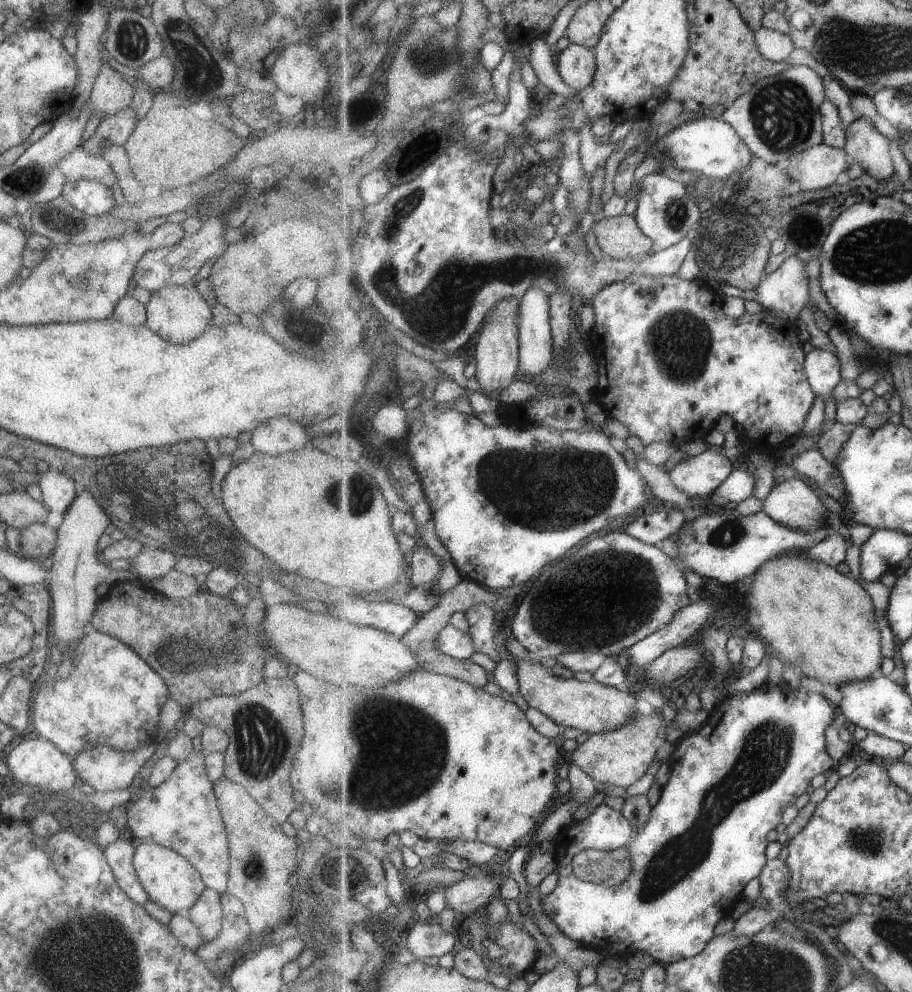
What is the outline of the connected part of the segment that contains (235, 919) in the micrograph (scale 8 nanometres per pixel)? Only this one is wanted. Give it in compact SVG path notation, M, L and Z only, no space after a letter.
M228 891L223 892L220 895L220 904L223 912L223 918L221 921L221 932L219 932L219 936L210 943L204 943L201 947L197 948L194 953L204 961L215 960L217 956L221 956L223 952L234 952L237 950L239 953L242 949L246 950L247 936L250 933L245 914L243 904L237 900L237 898L233 898Z

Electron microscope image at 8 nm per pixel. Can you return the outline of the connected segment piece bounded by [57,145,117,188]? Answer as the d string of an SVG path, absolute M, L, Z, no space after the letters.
M81 145L77 146L73 152L69 152L67 156L63 156L57 162L59 170L67 181L74 181L82 178L85 180L98 180L101 184L105 184L107 188L117 182L117 178L111 170L111 166L105 162L100 156L91 156L87 154Z

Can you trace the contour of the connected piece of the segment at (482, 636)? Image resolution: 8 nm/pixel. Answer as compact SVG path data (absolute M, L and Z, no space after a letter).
M474 603L463 612L468 625L467 631L471 635L473 646L475 646L475 652L481 651L484 642L495 642L494 612L493 605L487 603Z

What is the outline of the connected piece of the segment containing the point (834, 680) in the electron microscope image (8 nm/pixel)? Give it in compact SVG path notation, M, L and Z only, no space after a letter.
M785 554L763 564L747 591L748 619L781 659L827 686L865 680L881 669L881 630L869 592L835 567L811 556Z

